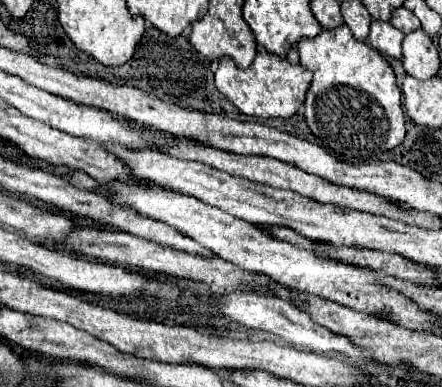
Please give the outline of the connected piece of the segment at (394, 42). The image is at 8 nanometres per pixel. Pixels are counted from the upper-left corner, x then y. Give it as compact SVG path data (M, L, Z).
M375 20L375 22L371 22L371 32L369 32L367 42L371 44L371 48L381 52L383 56L401 58L401 42L403 42L403 38L405 36L401 36L401 32L395 32L395 28L391 28L389 22Z

